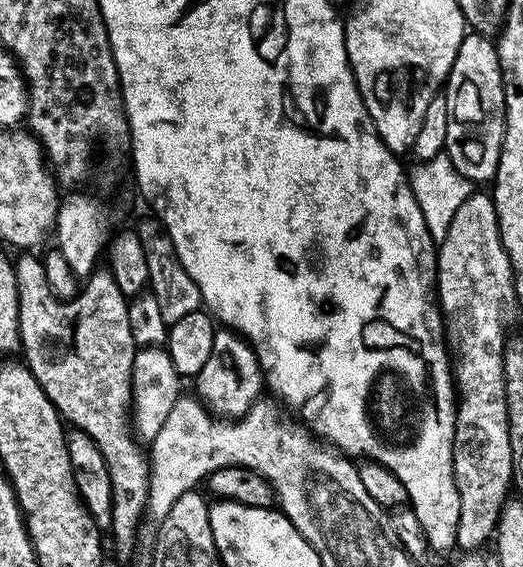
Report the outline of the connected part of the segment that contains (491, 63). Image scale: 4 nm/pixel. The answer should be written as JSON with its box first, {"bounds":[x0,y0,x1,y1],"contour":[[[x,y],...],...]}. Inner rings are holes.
{"bounds":[442,32,504,182],"contour":[[[465,32],[448,79],[442,89],[446,99],[446,156],[466,180],[491,182],[500,162],[499,142],[504,140],[504,84],[496,46],[485,34]]]}

